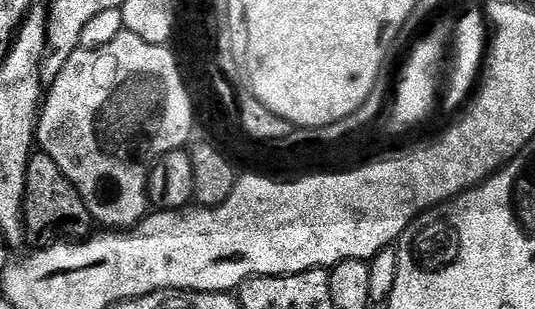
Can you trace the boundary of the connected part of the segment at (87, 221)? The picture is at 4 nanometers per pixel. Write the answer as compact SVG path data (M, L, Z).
M43 151L33 152L26 167L26 191L24 192L24 232L27 240L33 241L33 246L36 247L47 247L57 243L80 243L93 232L92 228L94 228L92 212L86 207L74 183L66 179L62 167L58 167L58 163L54 163L54 159L50 159L50 155L46 155Z

